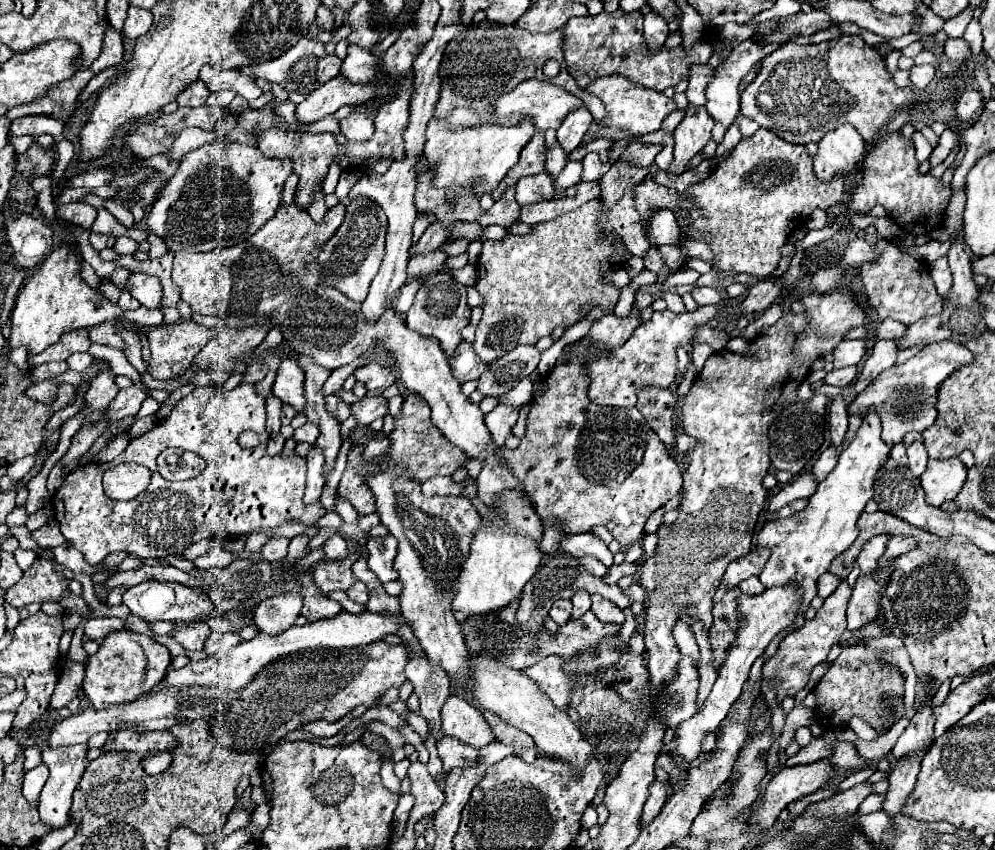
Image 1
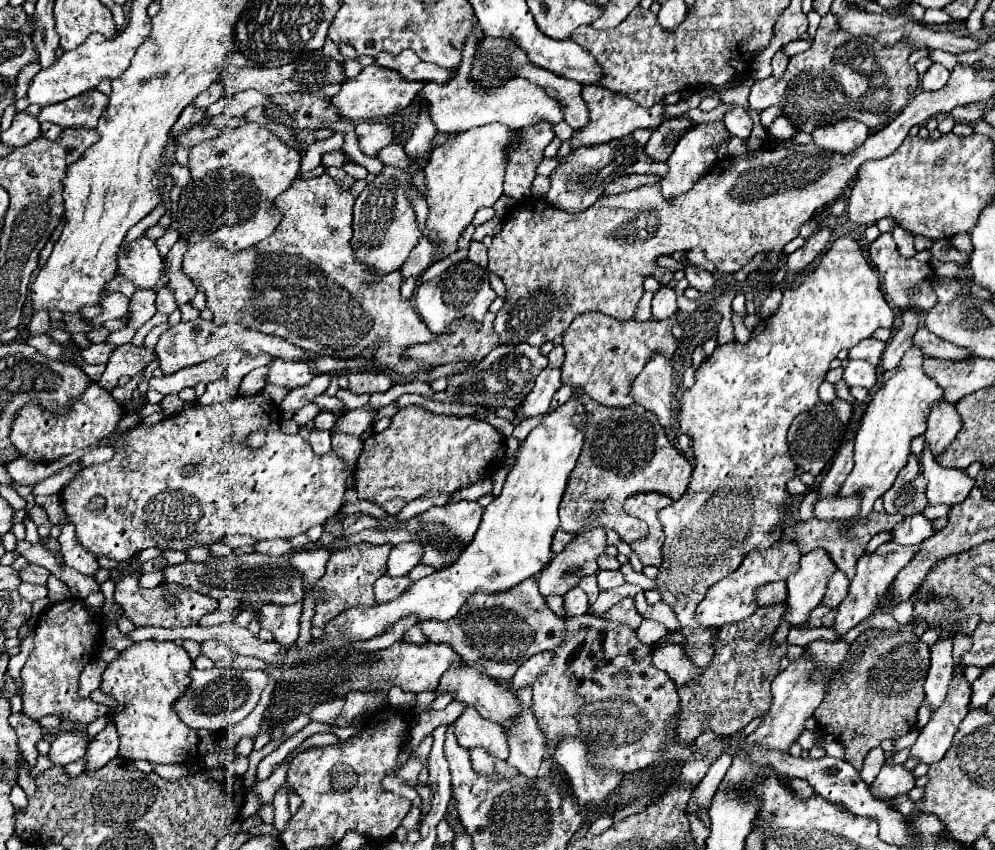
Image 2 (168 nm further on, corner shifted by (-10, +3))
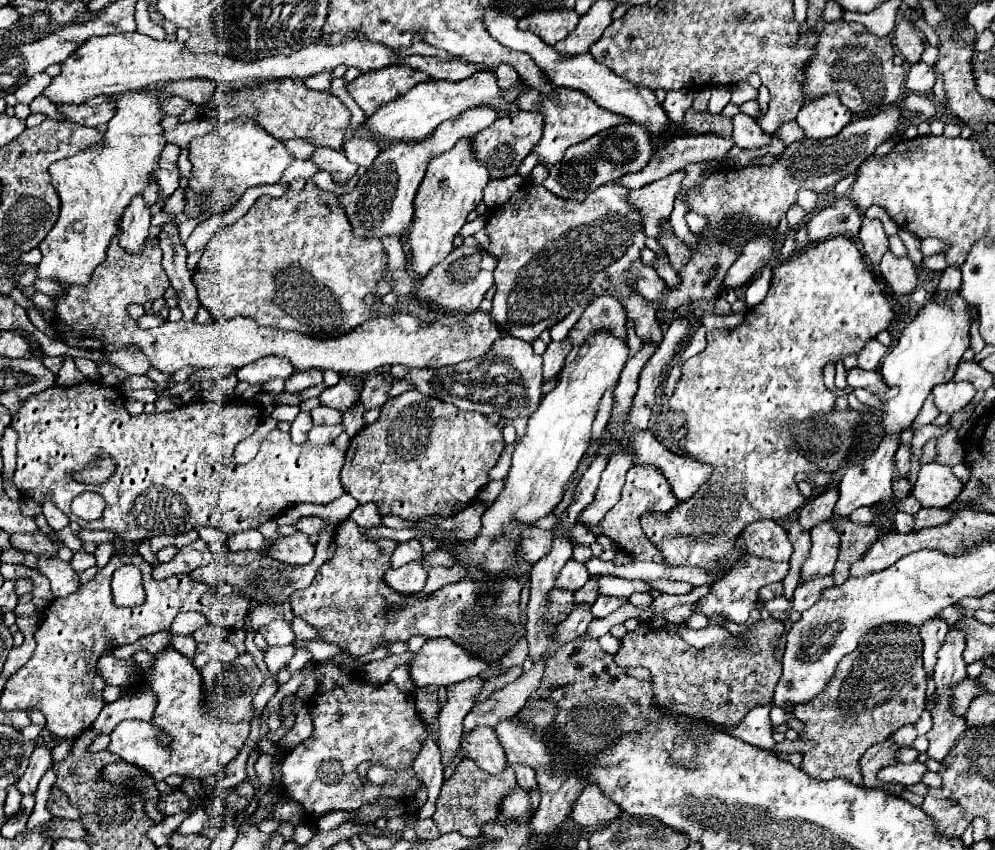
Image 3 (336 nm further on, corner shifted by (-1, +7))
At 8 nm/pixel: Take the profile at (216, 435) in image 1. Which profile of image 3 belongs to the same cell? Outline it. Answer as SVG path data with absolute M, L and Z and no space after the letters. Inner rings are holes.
M82 381L74 387L56 385L28 397L18 415L12 417L10 426L18 435L16 471L12 481L22 495L34 499L40 505L50 495L52 503L68 517L74 517L70 511L74 493L100 493L106 501L104 515L90 523L84 521L84 529L106 529L116 533L118 539L126 541L144 541L154 535L180 535L206 525L218 527L226 535L234 535L238 531L258 529L264 521L274 519L278 513L294 503L326 505L344 493L340 485L344 453L336 445L294 445L290 433L278 429L270 431L270 435L262 441L260 451L256 459L252 459L252 463L236 465L232 457L234 447L254 433L260 417L260 407L250 403L216 405L208 401L194 401L170 413L142 413L134 417L126 411L124 399L118 389L92 381ZM98 451L104 451L106 455L116 459L116 471L110 481L106 485L80 485L76 481L68 481L72 473L92 465Z

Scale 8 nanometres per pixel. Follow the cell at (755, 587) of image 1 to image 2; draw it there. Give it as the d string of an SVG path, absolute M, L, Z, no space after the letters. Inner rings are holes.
M775 581L775 583L767 583L755 589L755 601L759 607L763 605L773 605L773 603L781 603L783 595L787 595L787 587L785 581Z

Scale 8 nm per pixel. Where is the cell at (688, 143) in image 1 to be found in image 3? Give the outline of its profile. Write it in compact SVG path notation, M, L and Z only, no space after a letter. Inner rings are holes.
M676 171L638 191L630 191L628 203L634 203L638 207L642 215L642 227L648 237L658 237L658 223L670 217L682 179L684 171Z

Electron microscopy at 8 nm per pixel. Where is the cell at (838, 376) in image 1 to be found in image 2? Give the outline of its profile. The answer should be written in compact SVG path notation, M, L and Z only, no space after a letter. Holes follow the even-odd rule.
M849 361L847 367L845 367L845 373L843 373L843 381L853 387L865 387L865 389L871 389L877 381L877 373L875 373L875 367L871 367L871 363L863 363L863 361Z

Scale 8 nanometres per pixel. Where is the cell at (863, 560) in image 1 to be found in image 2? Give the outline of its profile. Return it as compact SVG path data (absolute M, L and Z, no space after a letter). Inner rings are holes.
M911 515L911 517L905 517L891 531L889 541L899 543L899 545L917 545L917 543L921 543L923 539L927 539L933 533L935 533L933 523L925 515Z

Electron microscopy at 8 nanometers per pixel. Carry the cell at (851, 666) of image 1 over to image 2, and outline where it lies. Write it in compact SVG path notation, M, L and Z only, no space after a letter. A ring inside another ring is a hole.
M867 629L859 635L859 643L867 643L865 651L855 657L853 665L829 683L823 703L815 709L815 719L821 731L831 733L845 747L845 761L851 761L859 771L869 749L879 747L883 739L897 739L909 733L917 723L917 709L923 703L923 681L929 671L929 645L925 645L913 629L881 631Z

